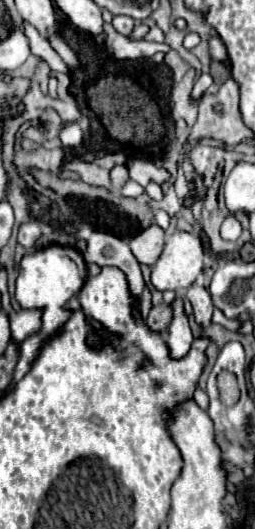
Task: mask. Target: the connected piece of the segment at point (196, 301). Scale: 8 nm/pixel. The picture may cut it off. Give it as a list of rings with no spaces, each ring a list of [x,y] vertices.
[[[191,285],[187,289],[187,299],[193,305],[195,321],[201,325],[203,331],[207,331],[207,327],[211,325],[211,315],[213,315],[213,303],[211,303],[209,291],[199,287],[199,285]]]

